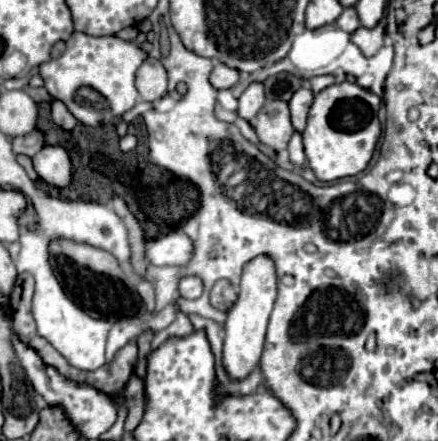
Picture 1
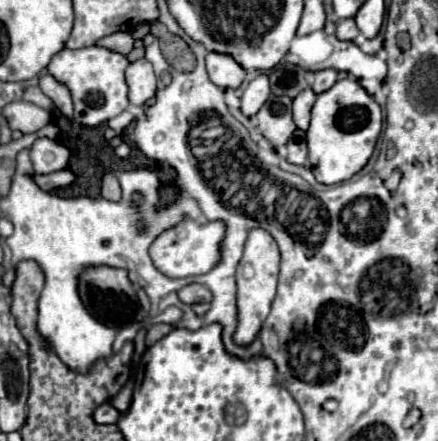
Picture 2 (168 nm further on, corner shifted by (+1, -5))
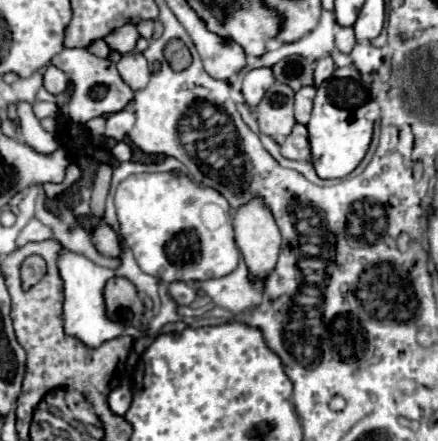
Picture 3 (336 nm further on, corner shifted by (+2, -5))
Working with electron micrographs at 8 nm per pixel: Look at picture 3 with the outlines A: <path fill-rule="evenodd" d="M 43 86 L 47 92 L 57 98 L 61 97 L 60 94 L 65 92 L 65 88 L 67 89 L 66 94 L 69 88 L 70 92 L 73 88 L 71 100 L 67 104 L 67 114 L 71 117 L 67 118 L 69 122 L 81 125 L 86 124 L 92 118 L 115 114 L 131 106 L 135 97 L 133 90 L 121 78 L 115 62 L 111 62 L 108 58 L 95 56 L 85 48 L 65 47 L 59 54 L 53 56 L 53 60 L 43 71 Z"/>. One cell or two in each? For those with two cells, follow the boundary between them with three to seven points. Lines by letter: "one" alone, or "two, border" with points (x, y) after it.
A: two, border (50, 63), (58, 67), (67, 76), (69, 87)

